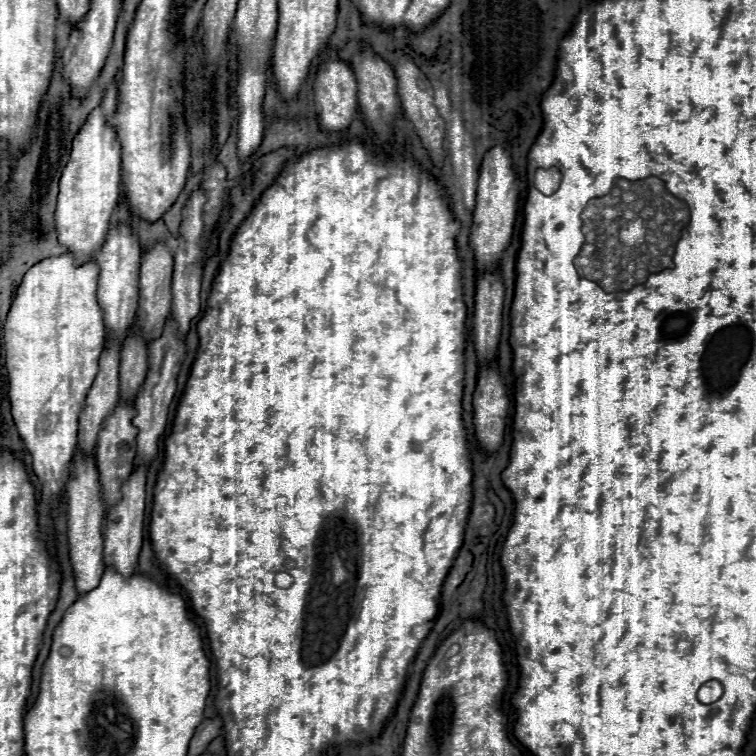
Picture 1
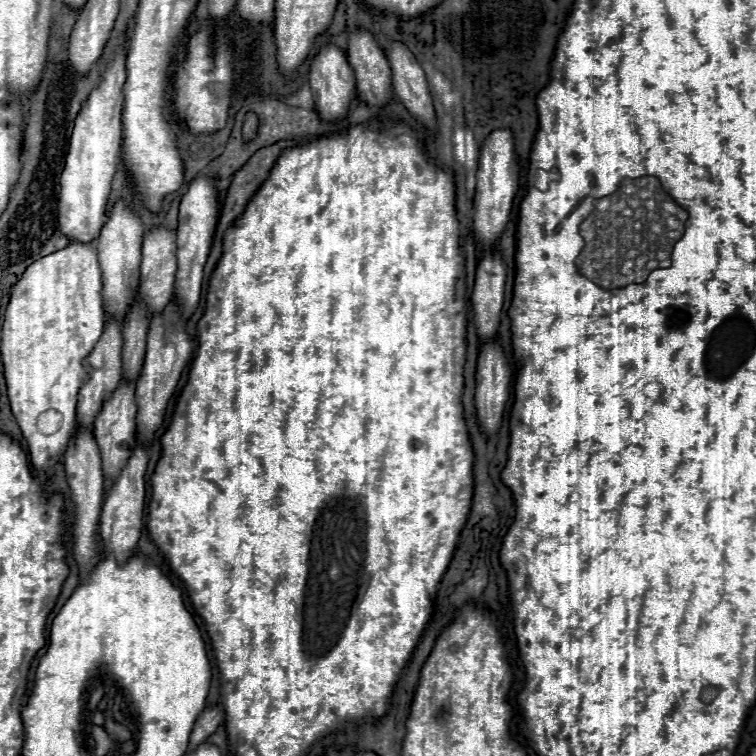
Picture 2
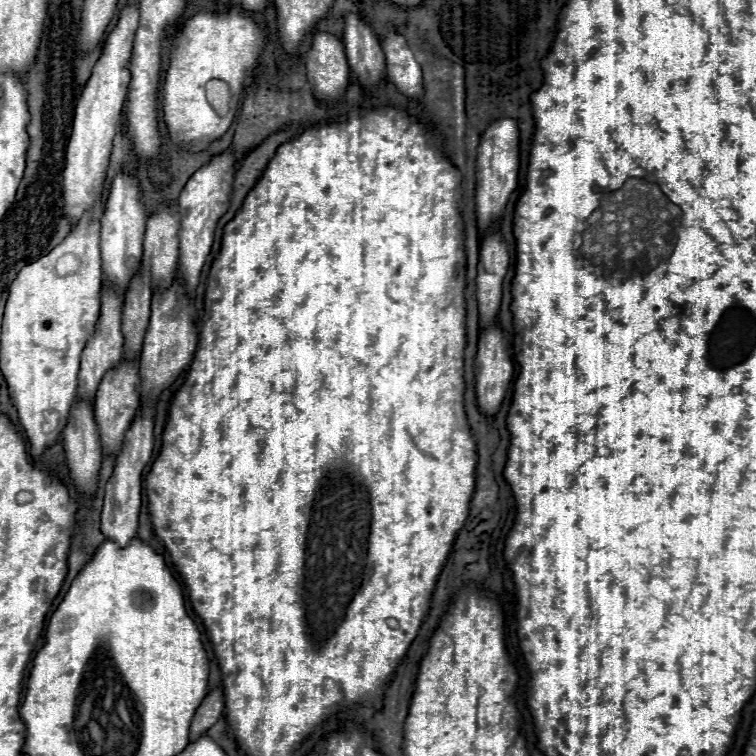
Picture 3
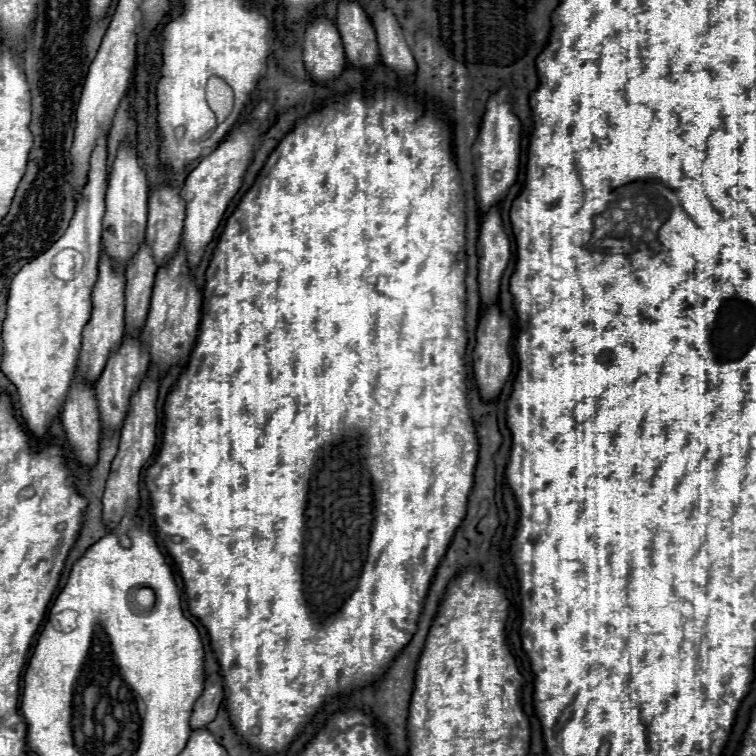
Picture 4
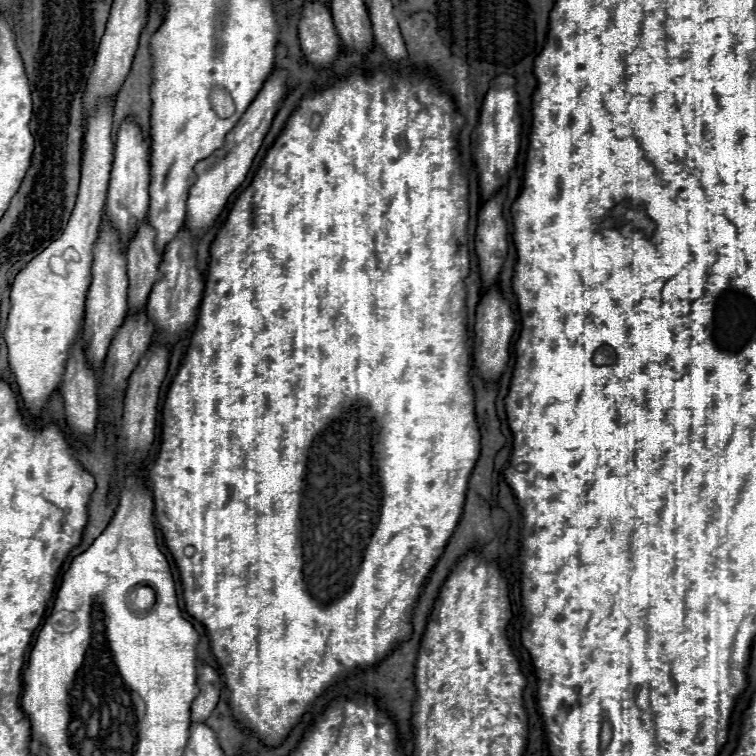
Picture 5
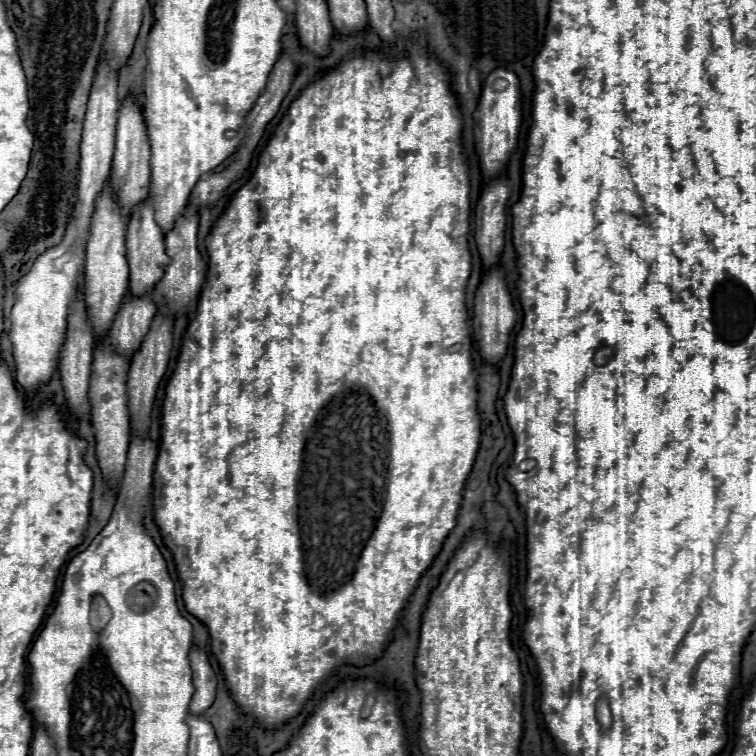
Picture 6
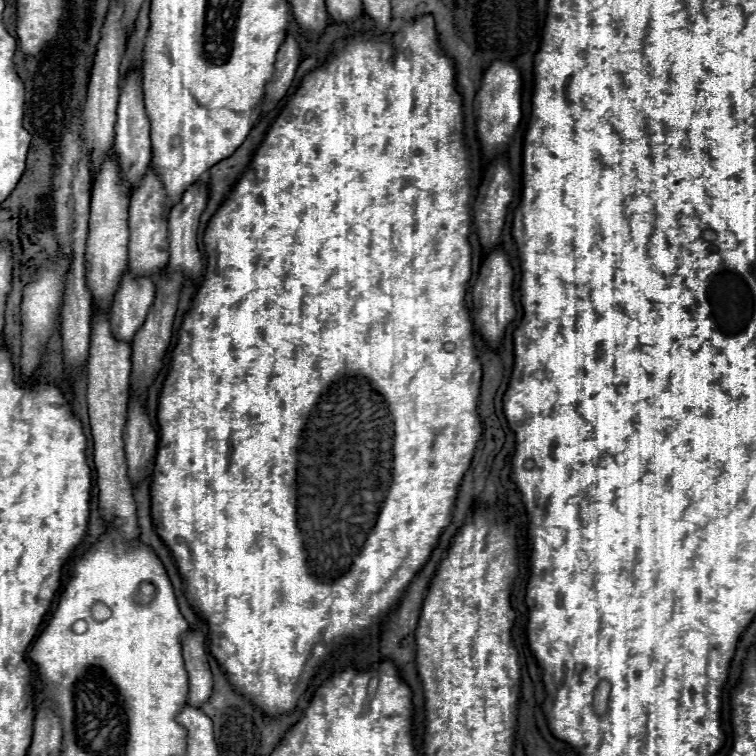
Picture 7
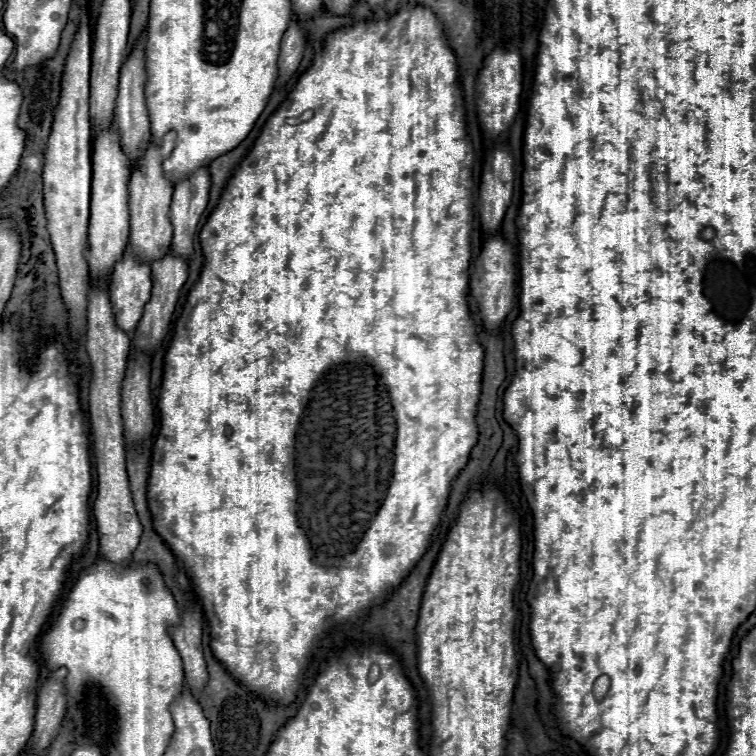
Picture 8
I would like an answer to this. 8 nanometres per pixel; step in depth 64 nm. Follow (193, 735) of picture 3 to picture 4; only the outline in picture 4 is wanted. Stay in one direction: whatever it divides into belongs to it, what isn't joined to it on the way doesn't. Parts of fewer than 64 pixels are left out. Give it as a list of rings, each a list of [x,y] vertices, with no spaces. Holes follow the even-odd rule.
[[[212,674],[206,678],[204,682],[204,692],[198,698],[198,702],[194,704],[194,712],[190,718],[190,726],[194,728],[206,728],[210,724],[210,720],[214,720],[220,704],[224,700],[222,694],[222,676]]]

